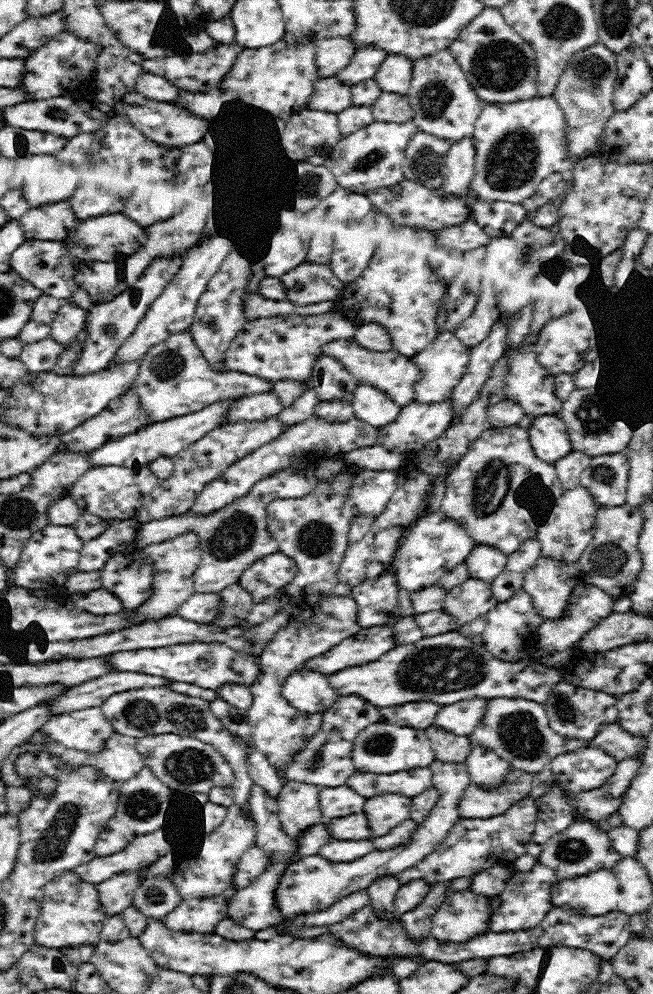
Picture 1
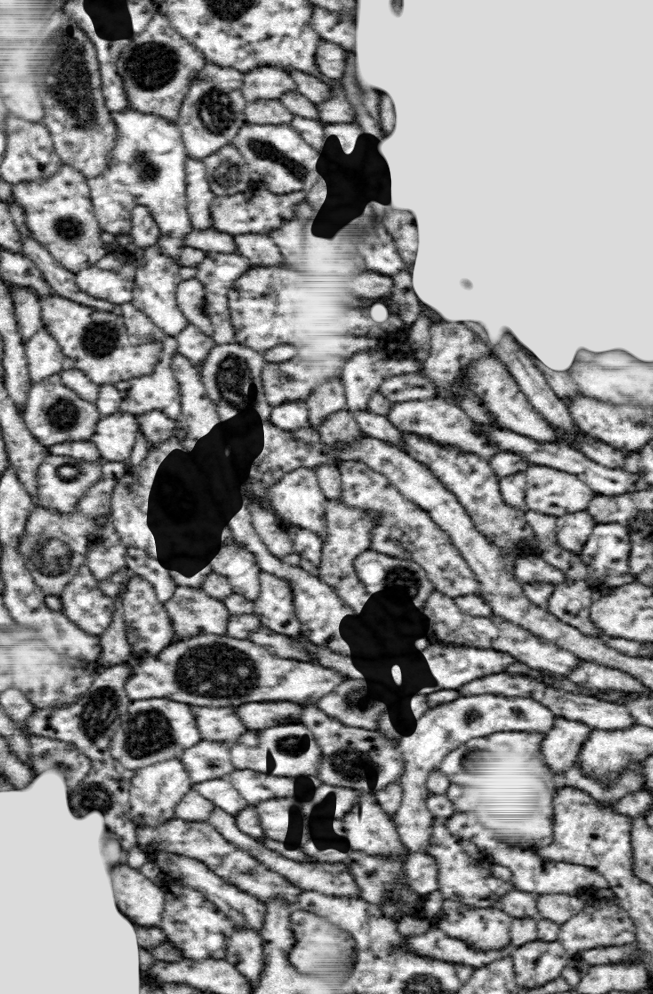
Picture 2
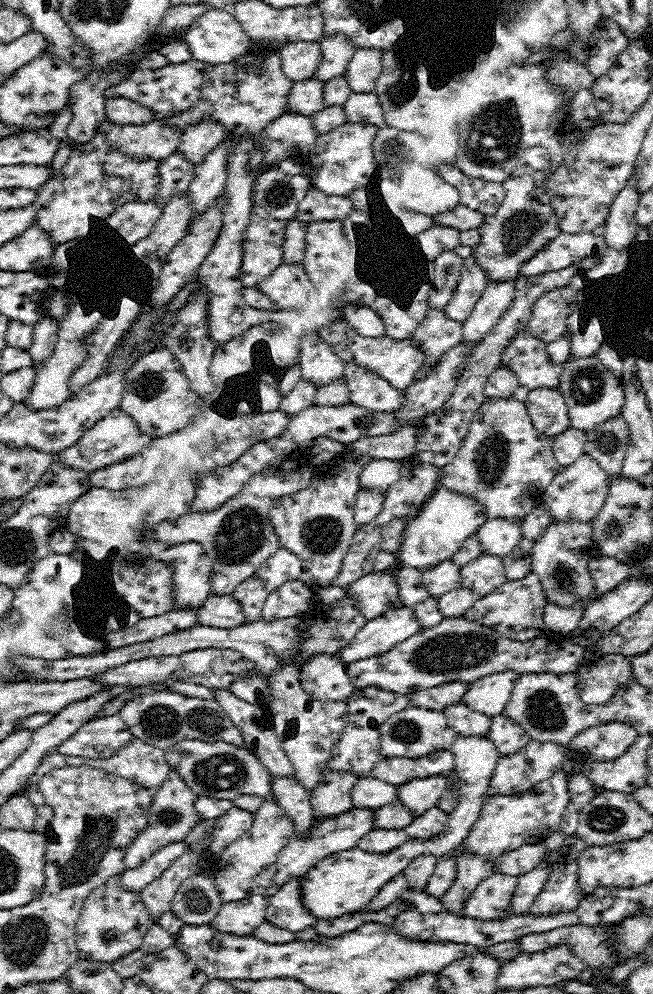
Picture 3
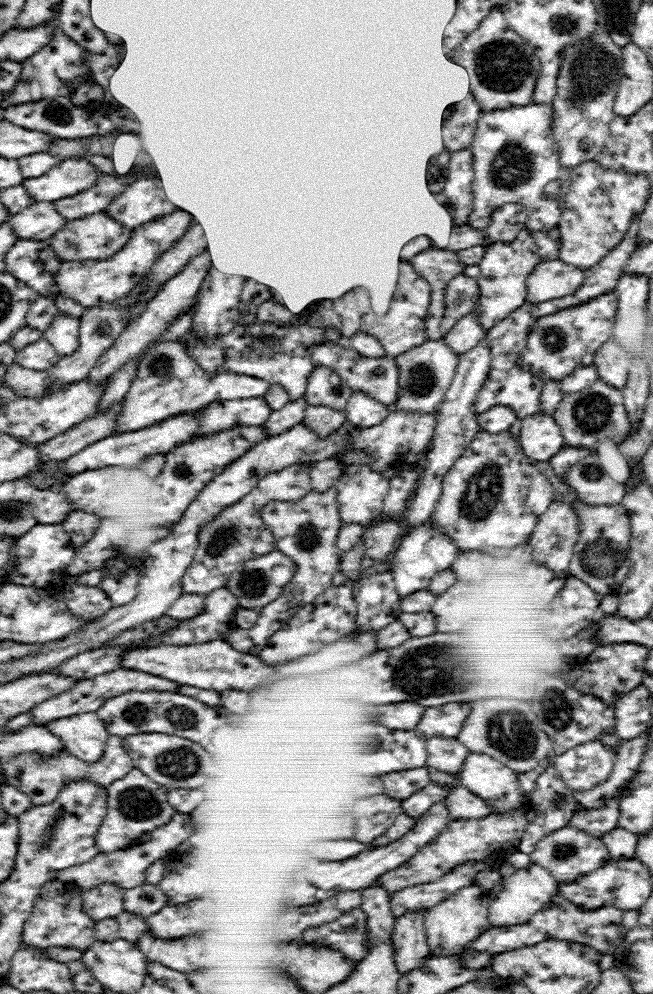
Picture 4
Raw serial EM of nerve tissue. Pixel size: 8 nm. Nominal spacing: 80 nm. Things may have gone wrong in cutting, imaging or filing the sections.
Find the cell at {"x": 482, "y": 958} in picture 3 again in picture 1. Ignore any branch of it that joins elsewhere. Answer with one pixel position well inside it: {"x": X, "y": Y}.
{"x": 426, "y": 991}

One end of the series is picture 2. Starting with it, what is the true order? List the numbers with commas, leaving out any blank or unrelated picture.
2, 4, 1, 3

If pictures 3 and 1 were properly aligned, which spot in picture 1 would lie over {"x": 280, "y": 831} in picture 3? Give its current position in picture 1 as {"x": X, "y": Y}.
{"x": 250, "y": 832}

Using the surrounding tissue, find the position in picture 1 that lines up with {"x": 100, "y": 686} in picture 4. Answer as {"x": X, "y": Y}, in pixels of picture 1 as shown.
{"x": 105, "y": 687}

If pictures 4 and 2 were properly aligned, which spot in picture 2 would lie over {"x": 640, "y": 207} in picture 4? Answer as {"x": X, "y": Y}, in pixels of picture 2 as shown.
{"x": 12, "y": 207}

